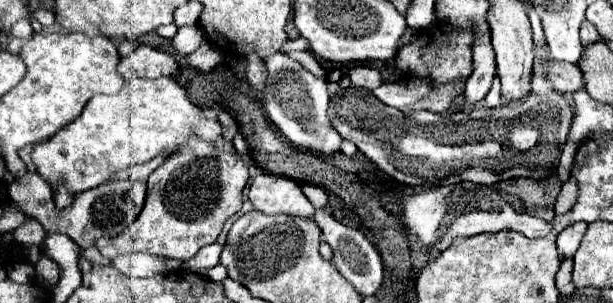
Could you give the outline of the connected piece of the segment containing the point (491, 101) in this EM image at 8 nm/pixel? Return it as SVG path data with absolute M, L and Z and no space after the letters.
M494 76L492 88L490 88L490 92L488 92L488 96L486 96L484 100L486 100L486 106L488 106L488 108L496 108L496 106L502 104L502 102L500 102L500 78L498 78L498 76Z

